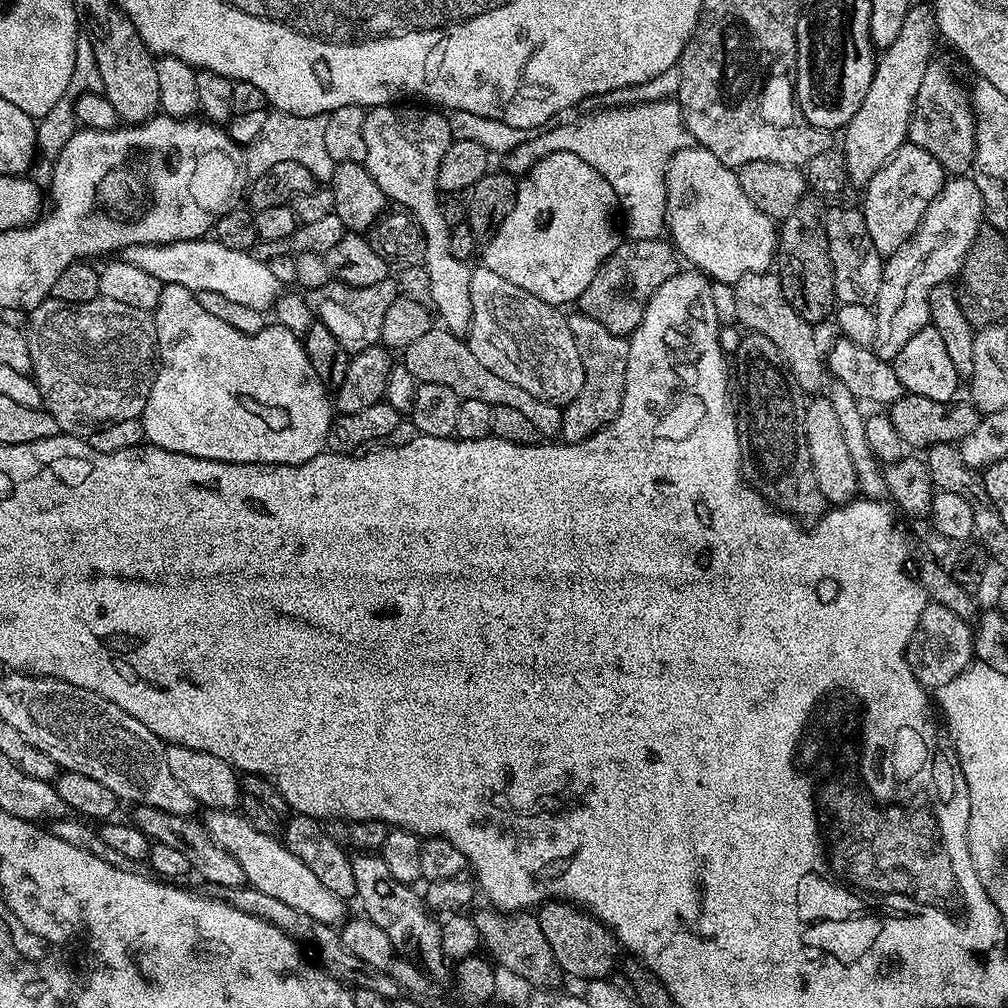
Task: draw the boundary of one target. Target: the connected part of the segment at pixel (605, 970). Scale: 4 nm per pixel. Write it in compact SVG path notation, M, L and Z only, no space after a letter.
M550 900L539 905L538 919L542 934L546 934L546 942L550 942L550 950L554 950L554 958L569 977L577 976L580 982L609 979L618 964L618 941L612 929L607 928L598 917L579 904Z

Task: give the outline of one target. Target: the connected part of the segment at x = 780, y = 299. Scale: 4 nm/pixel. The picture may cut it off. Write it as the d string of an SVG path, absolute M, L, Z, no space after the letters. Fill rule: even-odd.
M775 271L747 272L742 278L738 278L732 285L734 290L734 306L736 307L736 320L748 332L762 334L762 338L770 338L774 346L786 358L786 362L792 371L792 377L796 380L797 389L804 394L816 394L821 391L826 380L826 364L822 359L822 348L816 345L816 336L813 325L808 323L790 302L786 302L786 294L782 294L780 280Z

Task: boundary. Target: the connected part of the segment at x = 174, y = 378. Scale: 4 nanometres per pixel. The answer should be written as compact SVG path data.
M165 284L161 287L158 306L154 310L156 321L156 350L158 353L158 367L156 377L150 386L148 401L144 407L142 423L144 426L144 439L149 444L158 446L162 450L170 450L178 454L190 454L194 458L206 458L218 462L234 462L235 464L301 464L310 462L320 452L325 451L328 443L328 431L334 419L334 404L330 399L329 389L314 374L314 366L310 366L310 358L304 349L304 341L297 333L291 332L279 322L269 323L258 334L247 336L234 326L226 326L226 322L214 318L198 302L196 293L186 290L186 286Z

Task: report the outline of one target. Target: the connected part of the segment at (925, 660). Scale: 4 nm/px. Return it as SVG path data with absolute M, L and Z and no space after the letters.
M925 603L922 618L908 643L908 665L924 688L935 690L946 686L946 682L958 678L973 663L972 628L960 615L957 610L946 610L946 606Z

